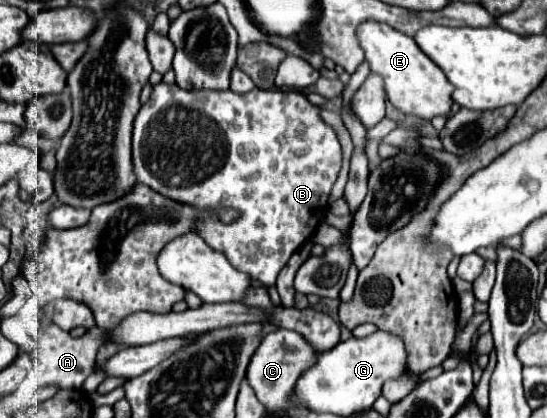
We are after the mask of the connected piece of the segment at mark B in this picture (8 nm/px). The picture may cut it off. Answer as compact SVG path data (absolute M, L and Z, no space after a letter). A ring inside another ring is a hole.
M164 82L152 86L152 94L150 100L140 108L140 112L136 114L132 131L132 166L134 166L134 176L140 184L150 186L152 190L158 190L160 194L172 198L172 200L180 200L184 204L192 204L198 210L202 210L202 218L198 222L198 234L214 248L220 250L228 256L230 264L240 270L246 272L248 276L252 276L254 280L262 282L264 286L274 286L276 278L280 274L280 270L286 266L286 262L290 260L290 256L310 238L310 234L314 232L316 224L320 224L320 218L326 212L326 200L330 196L330 190L338 178L340 172L340 164L342 164L342 150L340 150L340 142L334 134L334 130L320 118L320 108L310 104L306 100L304 94L298 92L276 92L276 90L252 90L248 94L232 94L228 92L186 92L182 88L168 86ZM218 208L234 208L238 212L242 212L242 216L234 222L234 224L220 224L218 218L212 214Z

